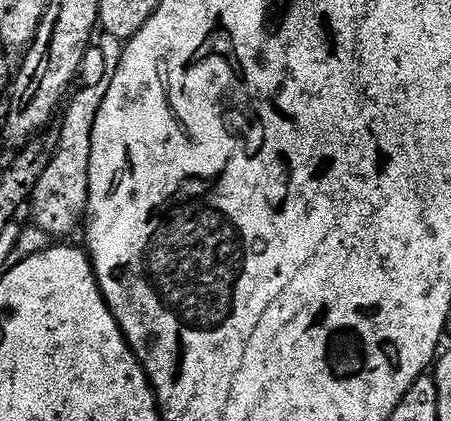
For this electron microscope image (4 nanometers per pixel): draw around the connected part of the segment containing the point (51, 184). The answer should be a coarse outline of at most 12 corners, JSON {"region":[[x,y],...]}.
{"region":[[106,85],[74,91],[33,188],[35,227],[65,238],[89,205]]}

